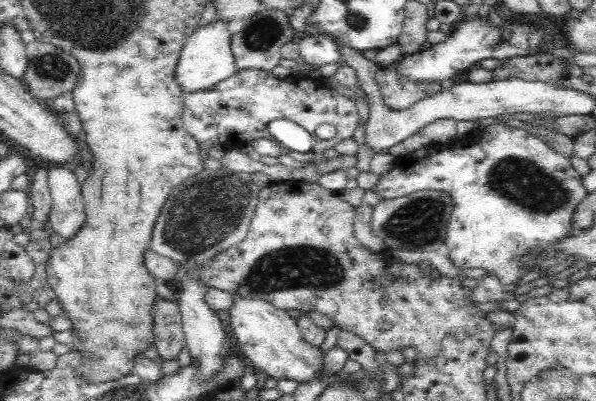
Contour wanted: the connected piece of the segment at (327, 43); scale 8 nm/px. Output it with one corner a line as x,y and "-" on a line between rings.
305,35
298,43
298,50
304,63
311,63
315,67
323,67
323,65
340,61
337,44
323,35

